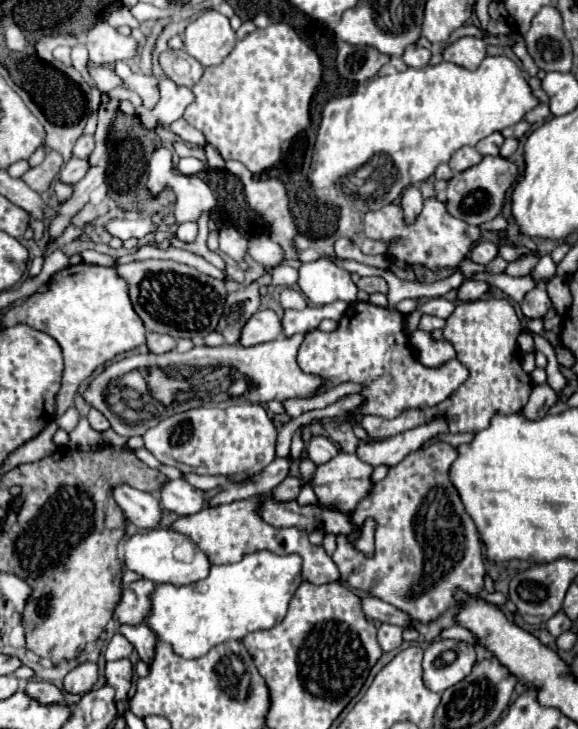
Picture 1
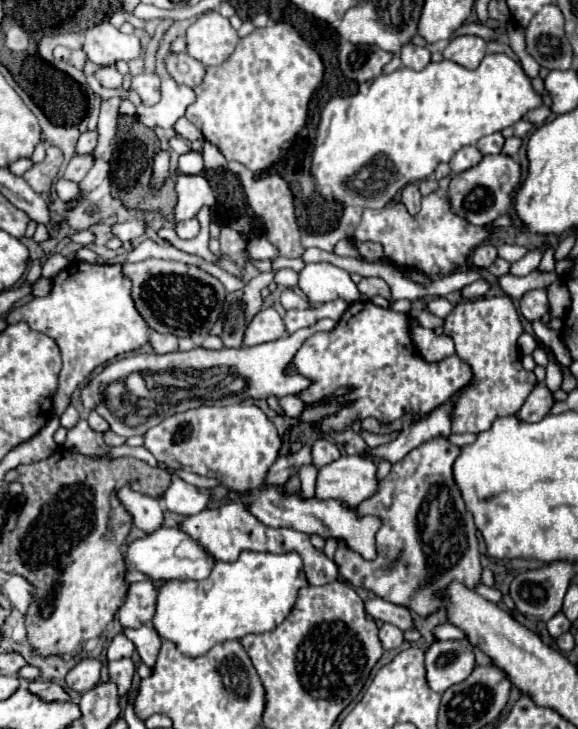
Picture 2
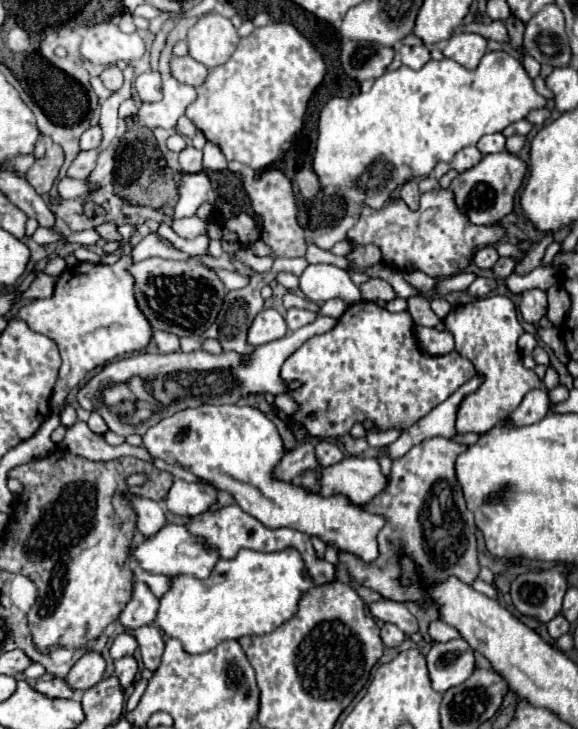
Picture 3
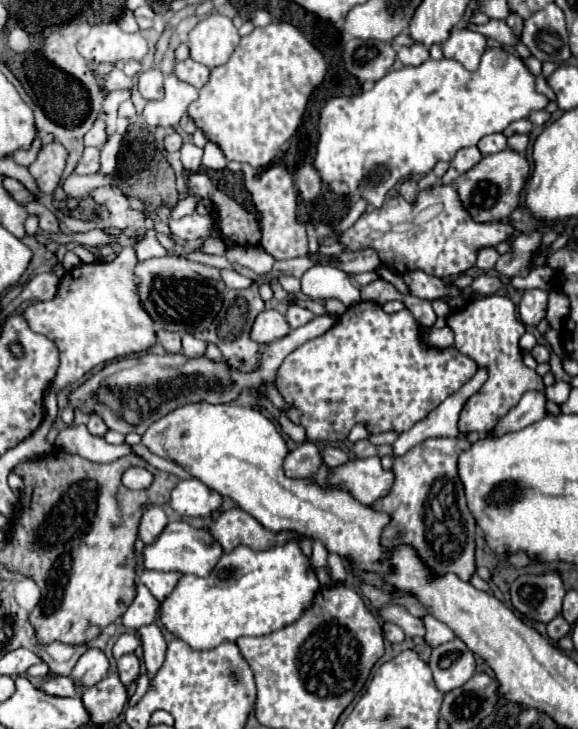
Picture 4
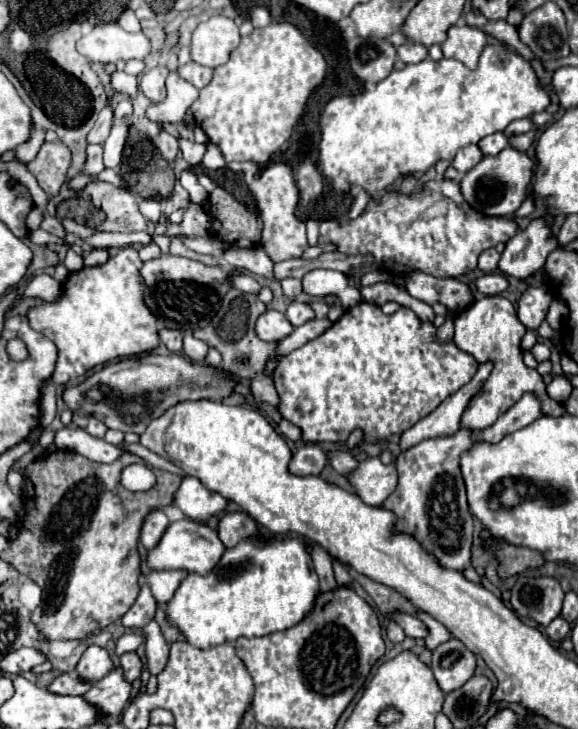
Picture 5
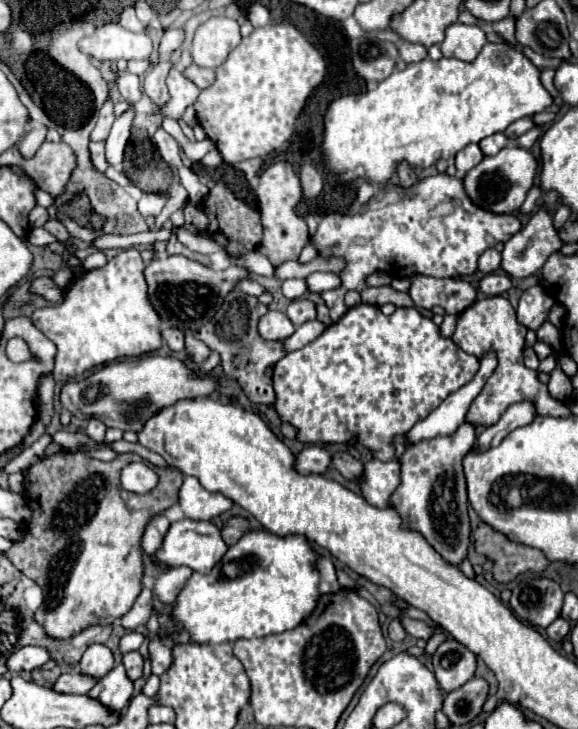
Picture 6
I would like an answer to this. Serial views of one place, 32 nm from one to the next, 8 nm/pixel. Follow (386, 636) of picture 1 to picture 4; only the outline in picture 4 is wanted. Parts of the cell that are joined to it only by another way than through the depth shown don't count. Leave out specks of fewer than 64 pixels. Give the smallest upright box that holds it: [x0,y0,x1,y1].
[382,624,404,644]

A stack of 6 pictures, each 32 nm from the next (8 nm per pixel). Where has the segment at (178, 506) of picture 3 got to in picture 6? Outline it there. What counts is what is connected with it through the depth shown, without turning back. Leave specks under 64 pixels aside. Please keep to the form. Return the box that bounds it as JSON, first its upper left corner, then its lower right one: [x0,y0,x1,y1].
[178,476,232,520]

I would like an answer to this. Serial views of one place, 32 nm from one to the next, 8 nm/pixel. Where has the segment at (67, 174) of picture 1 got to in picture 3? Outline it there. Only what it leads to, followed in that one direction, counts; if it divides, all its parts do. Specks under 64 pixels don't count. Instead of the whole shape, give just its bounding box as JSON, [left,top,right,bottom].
[68,150,98,180]

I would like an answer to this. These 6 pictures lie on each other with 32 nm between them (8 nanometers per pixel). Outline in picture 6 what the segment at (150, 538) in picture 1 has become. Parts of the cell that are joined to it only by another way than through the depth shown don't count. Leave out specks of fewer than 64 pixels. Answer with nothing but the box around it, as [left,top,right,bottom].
[154,520,228,574]

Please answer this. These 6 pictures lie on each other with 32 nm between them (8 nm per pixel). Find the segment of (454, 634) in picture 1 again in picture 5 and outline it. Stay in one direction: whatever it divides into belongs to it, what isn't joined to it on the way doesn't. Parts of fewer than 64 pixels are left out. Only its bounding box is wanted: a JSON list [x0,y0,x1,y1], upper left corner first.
[416,612,452,650]

